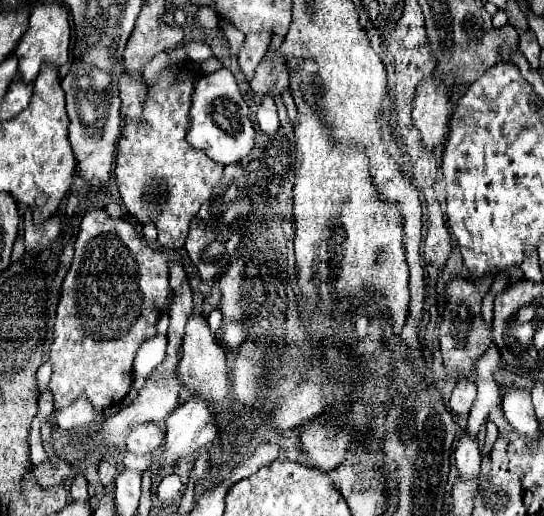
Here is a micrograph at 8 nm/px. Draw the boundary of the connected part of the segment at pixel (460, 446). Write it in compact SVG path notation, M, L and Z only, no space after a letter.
M467 433L457 443L457 449L455 449L455 465L457 465L459 475L463 479L467 479L467 475L477 475L479 473L479 467L481 467L479 445Z

